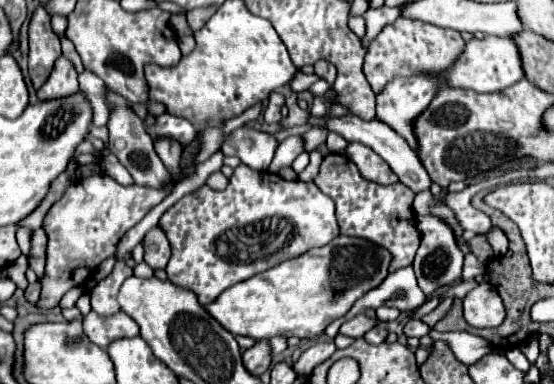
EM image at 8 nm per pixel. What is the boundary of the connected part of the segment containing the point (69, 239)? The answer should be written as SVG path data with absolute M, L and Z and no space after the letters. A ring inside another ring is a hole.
M102 172L84 176L82 182L74 182L66 188L60 200L52 204L46 212L42 228L48 236L46 246L46 270L40 278L42 292L36 302L40 310L52 310L58 306L60 298L74 286L84 286L94 270L118 252L118 242L122 236L136 226L152 206L156 206L172 186L164 190L142 188L142 186L122 186Z

